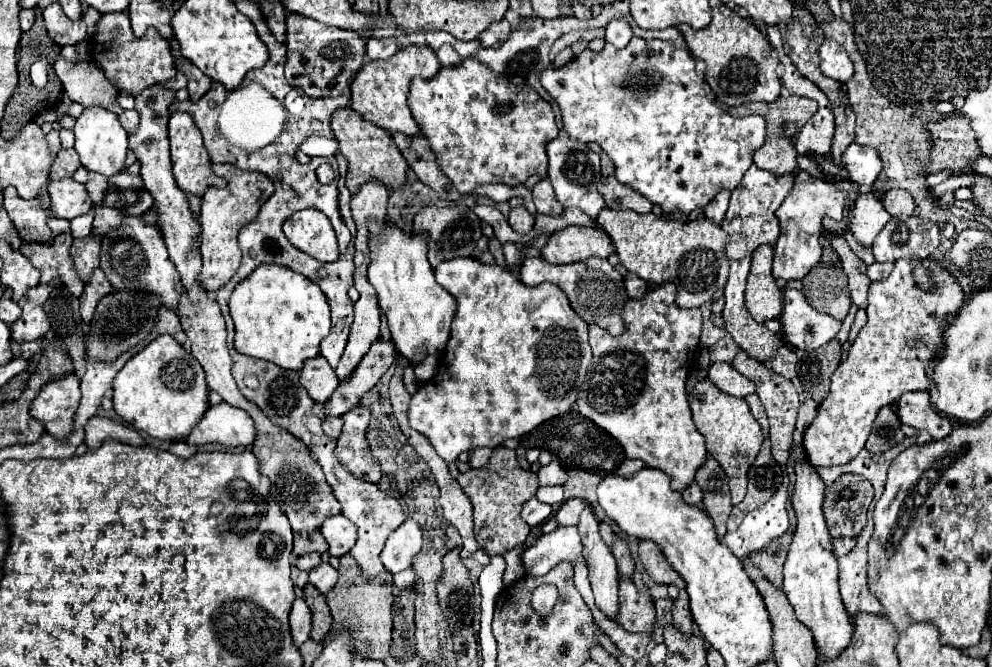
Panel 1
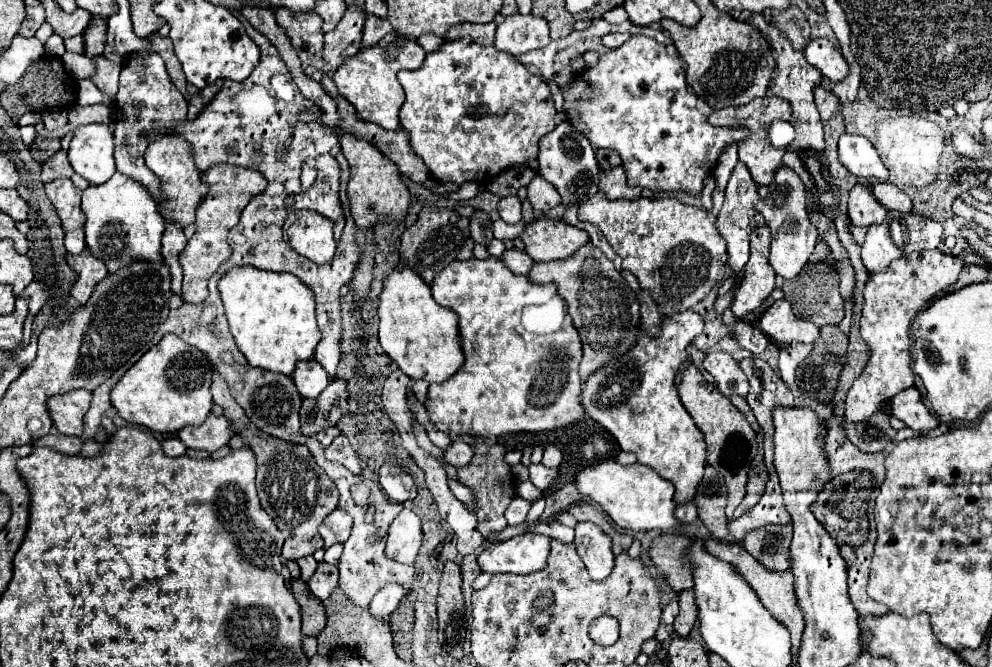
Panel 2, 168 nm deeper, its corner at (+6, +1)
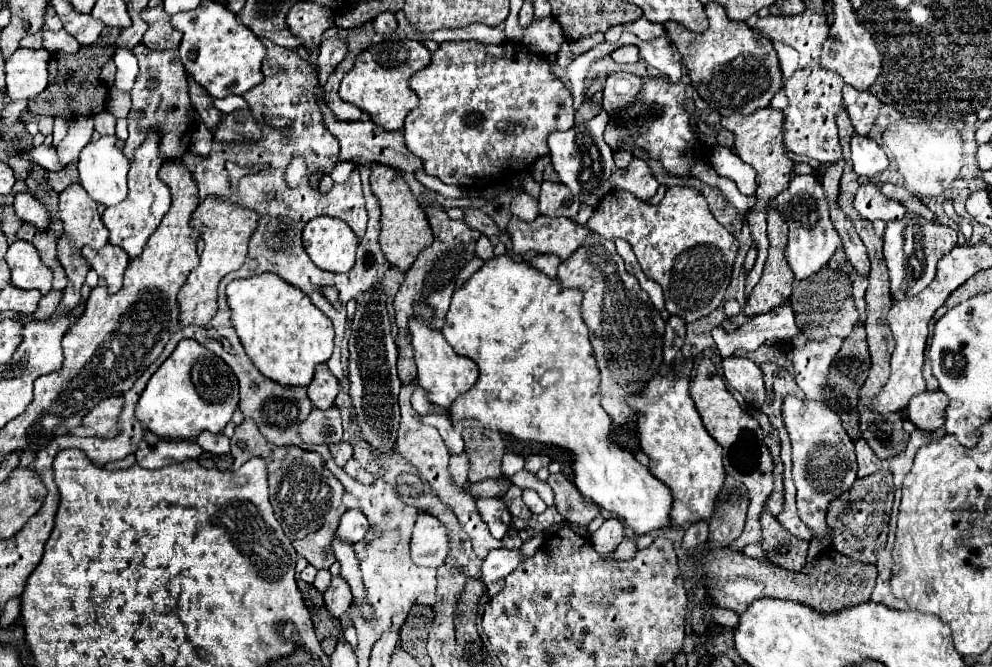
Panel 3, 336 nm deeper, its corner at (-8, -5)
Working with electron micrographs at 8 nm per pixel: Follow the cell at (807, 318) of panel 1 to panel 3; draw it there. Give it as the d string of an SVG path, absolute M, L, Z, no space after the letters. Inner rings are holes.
M788 304L776 306L768 314L758 314L744 326L736 328L734 332L726 332L724 328L714 328L712 338L722 358L732 356L736 350L754 352L766 340L788 340L798 336L800 330L794 322L792 308Z

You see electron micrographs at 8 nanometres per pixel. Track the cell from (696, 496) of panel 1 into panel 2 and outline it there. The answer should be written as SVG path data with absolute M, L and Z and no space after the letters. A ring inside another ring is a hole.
M694 500L684 502L684 504L678 504L676 510L674 510L674 514L676 514L676 518L678 518L680 522L684 522L684 524L694 522L694 520L696 520L696 504L694 504Z

